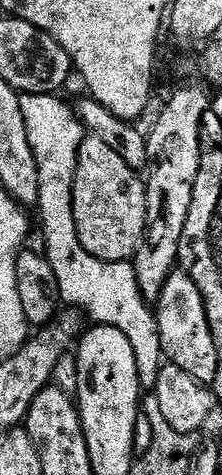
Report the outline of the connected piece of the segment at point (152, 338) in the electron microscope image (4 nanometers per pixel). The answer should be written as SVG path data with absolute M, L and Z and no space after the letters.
M23 93L20 111L24 111L24 123L28 131L28 143L38 168L38 204L36 212L42 220L42 237L46 240L44 255L56 271L58 295L67 306L91 317L94 325L116 327L128 335L132 351L138 360L138 378L143 390L153 390L160 375L164 358L158 319L151 302L143 297L140 283L136 283L136 271L130 261L101 261L92 256L80 243L74 218L74 180L76 163L82 141L88 136L80 123L77 112L53 93Z

